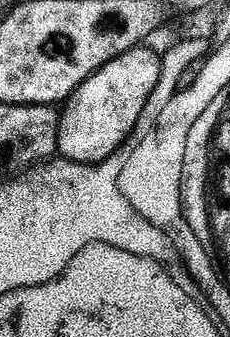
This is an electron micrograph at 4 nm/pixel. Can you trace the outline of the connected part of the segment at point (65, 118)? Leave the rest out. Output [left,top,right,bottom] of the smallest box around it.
[60,44,161,166]

